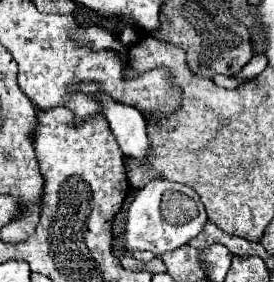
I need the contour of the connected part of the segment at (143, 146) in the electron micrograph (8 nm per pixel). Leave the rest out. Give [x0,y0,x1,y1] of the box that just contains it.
[74,85,152,165]

